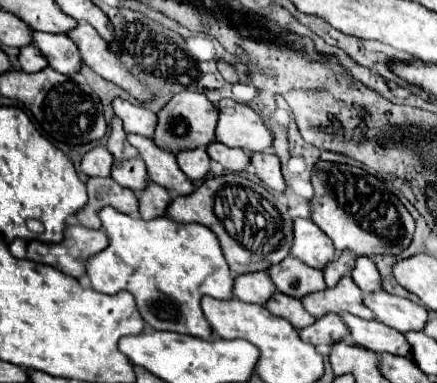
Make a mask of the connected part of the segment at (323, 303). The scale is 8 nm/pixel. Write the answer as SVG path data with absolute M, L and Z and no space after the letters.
M343 277L335 289L317 291L315 295L303 299L303 307L317 319L327 313L351 313L361 319L375 319L373 311L369 311L363 303L363 291L351 277Z

